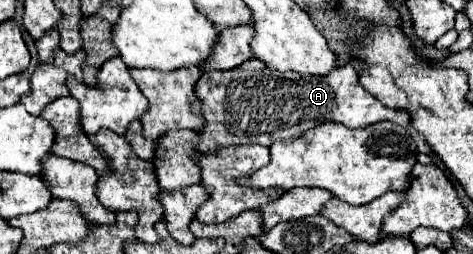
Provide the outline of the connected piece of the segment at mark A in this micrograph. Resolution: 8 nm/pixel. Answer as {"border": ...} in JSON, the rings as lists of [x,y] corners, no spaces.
{"border":[[[255,58],[225,72],[205,72],[195,88],[197,98],[201,100],[205,128],[199,130],[199,144],[193,144],[193,148],[197,152],[213,154],[217,146],[229,144],[271,146],[273,142],[301,136],[305,130],[327,122],[339,122],[347,128],[361,128],[381,120],[409,126],[411,116],[405,110],[389,108],[371,96],[359,84],[357,72],[359,70],[353,64],[333,68],[327,76],[275,72],[261,66]]]}

